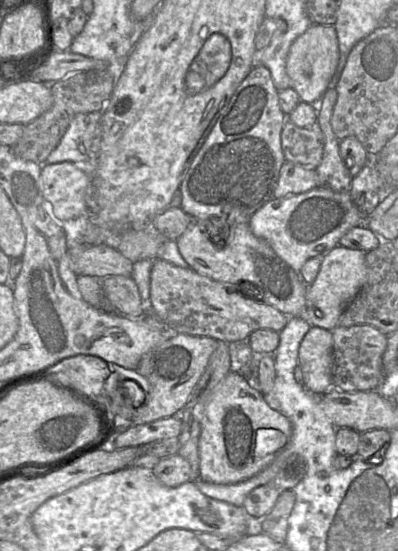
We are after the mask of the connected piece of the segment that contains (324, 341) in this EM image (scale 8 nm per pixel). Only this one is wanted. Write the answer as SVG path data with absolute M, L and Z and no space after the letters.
M310 327L299 346L298 365L302 368L308 391L324 394L332 387L334 359L331 331Z

